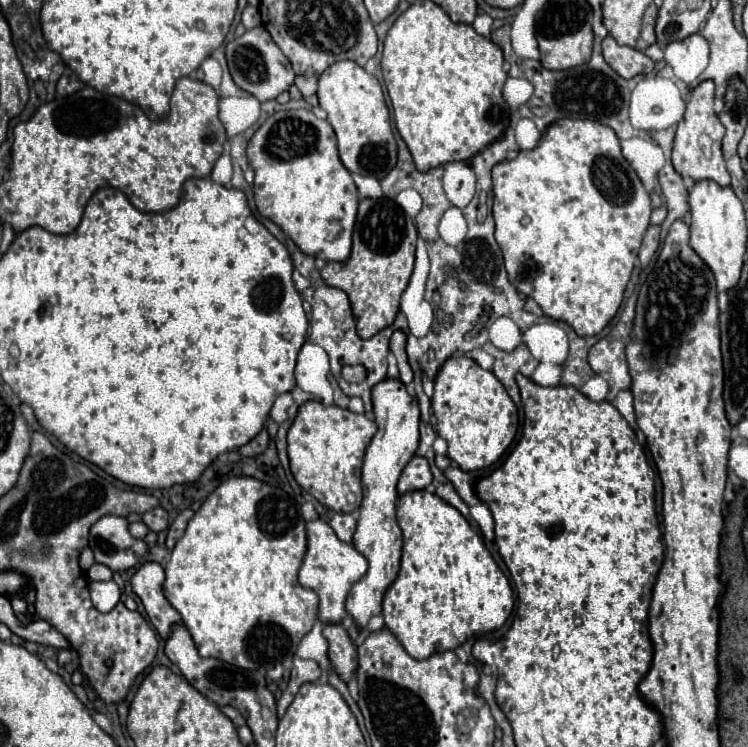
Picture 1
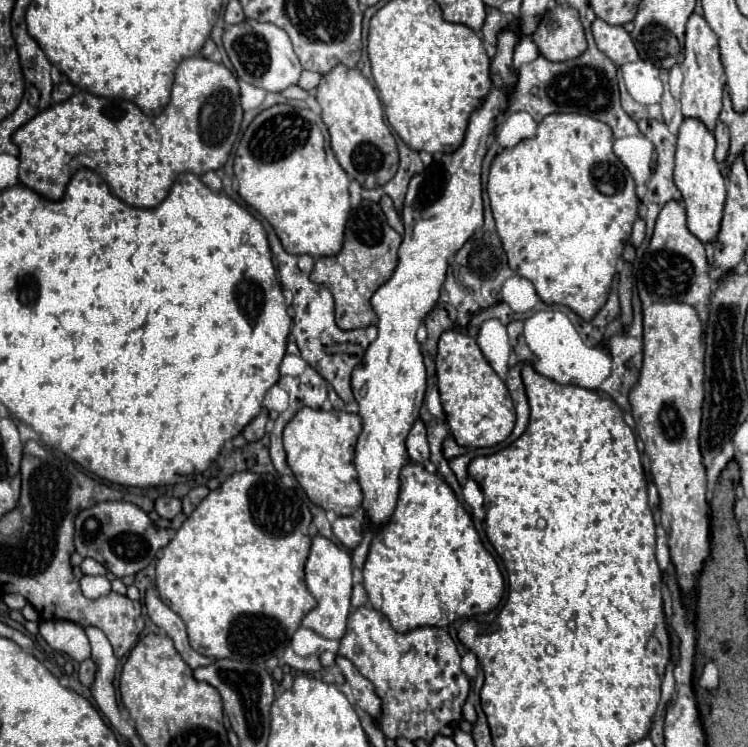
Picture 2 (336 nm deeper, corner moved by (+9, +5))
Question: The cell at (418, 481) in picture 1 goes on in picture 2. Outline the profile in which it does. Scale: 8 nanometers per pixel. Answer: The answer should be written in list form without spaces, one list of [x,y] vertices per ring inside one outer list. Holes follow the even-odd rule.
[[[421,419],[409,431],[405,445],[407,445],[407,453],[411,461],[419,465],[425,465],[429,461],[429,445],[427,445],[427,435],[425,435],[425,425]]]

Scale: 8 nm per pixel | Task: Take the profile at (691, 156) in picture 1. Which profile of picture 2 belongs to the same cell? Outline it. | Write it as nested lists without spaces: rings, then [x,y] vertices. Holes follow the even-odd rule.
[[[691,15],[687,21],[687,37],[685,37],[685,59],[681,63],[683,71],[683,89],[681,89],[681,109],[683,117],[699,119],[709,131],[715,129],[715,121],[721,111],[721,95],[723,95],[723,63],[719,53],[719,39],[715,31],[707,25],[707,21],[699,15]]]

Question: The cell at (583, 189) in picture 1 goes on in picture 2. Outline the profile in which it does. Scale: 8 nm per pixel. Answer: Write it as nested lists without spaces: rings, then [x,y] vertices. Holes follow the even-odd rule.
[[[579,113],[547,115],[539,123],[535,137],[503,149],[493,159],[487,195],[509,267],[535,285],[543,303],[565,305],[581,319],[591,321],[609,297],[609,287],[622,259],[623,247],[631,237],[639,205],[633,177],[613,153],[611,127]]]

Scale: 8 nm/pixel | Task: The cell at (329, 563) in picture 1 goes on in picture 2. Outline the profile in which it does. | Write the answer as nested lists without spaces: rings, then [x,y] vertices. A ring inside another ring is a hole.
[[[315,535],[311,539],[311,551],[309,559],[305,563],[305,583],[309,593],[315,597],[317,607],[311,609],[303,617],[303,627],[315,629],[321,637],[327,639],[341,639],[345,633],[345,623],[351,607],[351,555],[335,545],[331,539]]]

